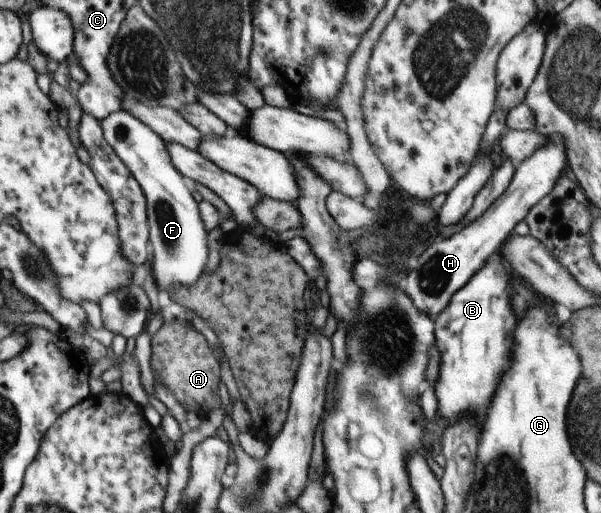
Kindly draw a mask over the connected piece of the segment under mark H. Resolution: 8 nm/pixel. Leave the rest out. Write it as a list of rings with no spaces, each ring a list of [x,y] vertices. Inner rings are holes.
[[[547,135],[547,144],[535,150],[515,169],[513,180],[507,190],[481,214],[477,220],[467,224],[463,230],[434,242],[413,259],[413,266],[403,280],[403,292],[413,300],[419,312],[425,312],[435,320],[450,303],[451,298],[461,290],[473,275],[487,264],[487,261],[501,248],[503,240],[513,232],[513,228],[524,220],[527,213],[553,192],[555,182],[568,173],[565,140],[561,135]]]

